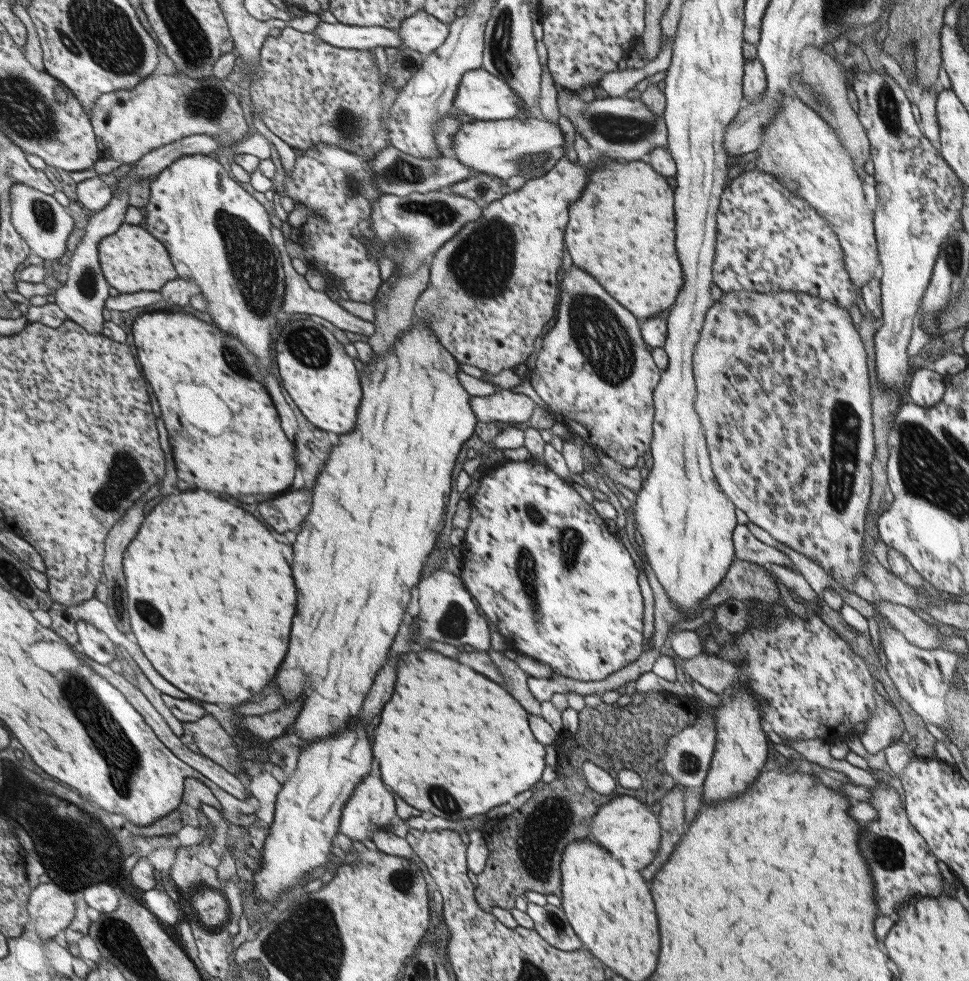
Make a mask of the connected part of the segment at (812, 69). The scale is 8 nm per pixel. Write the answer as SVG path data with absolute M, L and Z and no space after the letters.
M807 45L805 49L801 49L800 60L801 71L794 74L790 82L791 94L836 131L836 138L839 139L840 146L848 154L853 154L853 162L857 162L857 174L861 174L861 180L863 180L863 176L867 176L863 172L863 162L871 154L871 144L867 144L867 138L865 138L861 123L855 118L855 112L849 108L849 102L847 102L847 96L845 96L845 78L843 78L841 70L837 68L839 59L837 59L837 56L831 58L823 50Z

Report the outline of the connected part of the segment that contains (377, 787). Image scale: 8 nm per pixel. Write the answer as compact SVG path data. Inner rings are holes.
M373 760L373 769L357 783L345 805L340 832L353 841L356 847L360 847L360 841L370 840L373 829L384 830L393 815L393 797L391 792L385 790L385 785L381 784L377 774L377 762Z

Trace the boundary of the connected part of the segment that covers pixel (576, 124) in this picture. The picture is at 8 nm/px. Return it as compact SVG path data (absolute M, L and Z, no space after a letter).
M557 86L557 109L559 114L571 122L574 130L585 139L589 147L599 151L602 156L611 156L623 162L643 160L653 149L665 148L668 143L664 119L658 118L638 99L606 96L583 103L575 93L569 90L565 92Z

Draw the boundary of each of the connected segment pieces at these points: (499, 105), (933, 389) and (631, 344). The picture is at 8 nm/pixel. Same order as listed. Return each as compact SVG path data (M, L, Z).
M479 67L467 70L461 76L452 100L452 107L461 110L462 114L472 117L473 120L495 121L517 117L522 108L522 102L503 79L498 79L497 76L491 75L489 71Z
M929 366L928 368L917 369L909 379L907 396L909 400L920 407L935 405L945 391L944 377Z
M571 266L567 272L563 272L561 277L561 300L557 302L557 321L549 330L545 331L544 344L535 350L535 365L527 372L527 379L529 384L533 387L535 394L541 398L549 410L552 410L557 417L557 422L564 423L564 426L590 447L601 450L605 456L609 456L623 468L634 468L637 458L649 448L649 440L651 440L651 420L655 416L655 404L651 404L651 392L655 392L657 384L660 382L660 370L653 364L652 354L647 352L644 340L639 336L639 324L637 324L637 317L633 318L633 314L623 306L619 306L595 280L593 276L589 276L587 272L583 272L577 266Z

